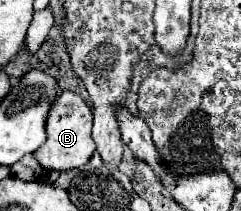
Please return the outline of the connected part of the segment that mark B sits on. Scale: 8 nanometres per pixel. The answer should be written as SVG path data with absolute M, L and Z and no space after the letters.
M61 92L51 104L51 112L47 114L47 120L45 120L47 142L39 148L39 152L33 152L35 160L45 170L67 172L73 168L81 168L83 164L89 162L89 158L95 152L91 126L93 126L93 114L91 114L91 108L85 104L85 100L75 92Z

